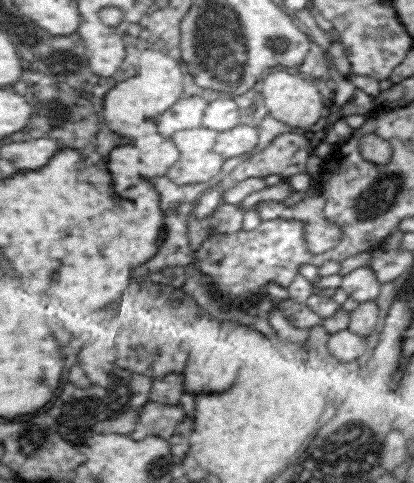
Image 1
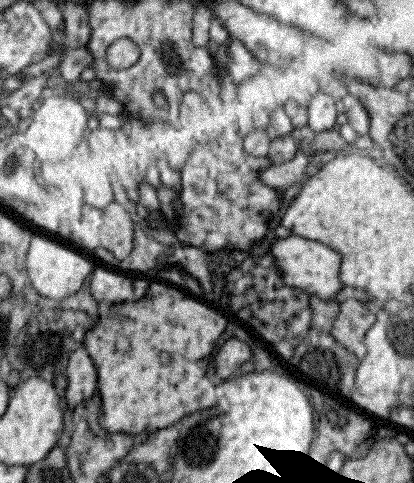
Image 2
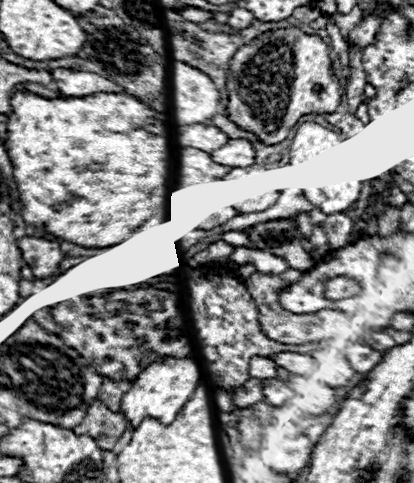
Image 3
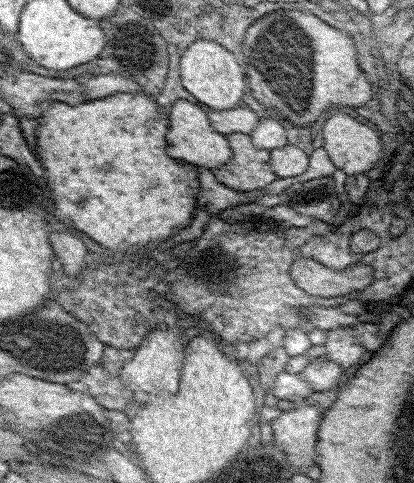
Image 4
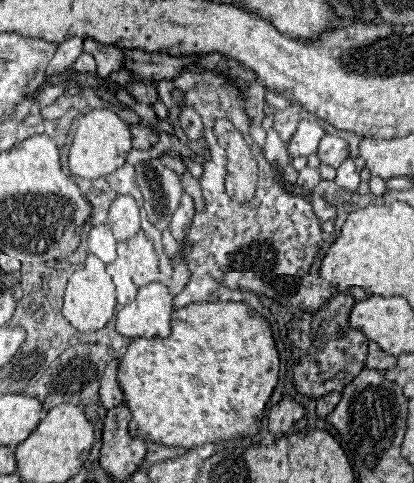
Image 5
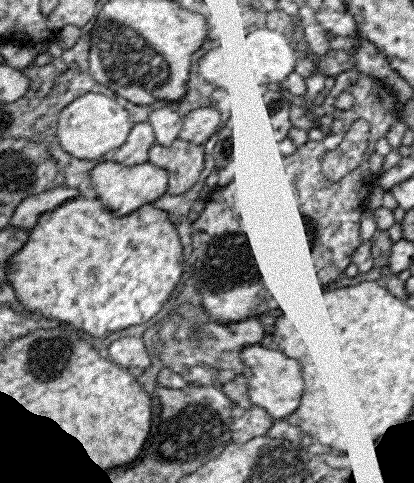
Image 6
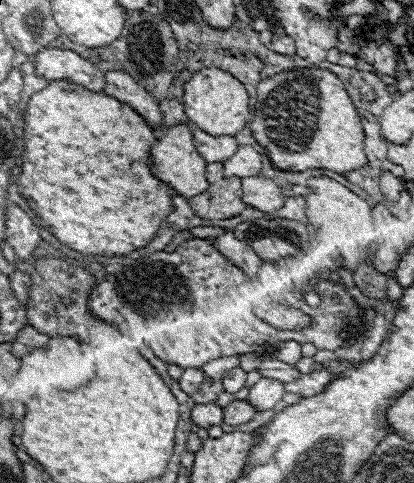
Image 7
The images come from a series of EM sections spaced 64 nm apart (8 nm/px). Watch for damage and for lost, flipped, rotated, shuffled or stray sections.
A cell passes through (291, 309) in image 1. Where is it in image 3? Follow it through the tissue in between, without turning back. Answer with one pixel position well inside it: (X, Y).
(252, 392)

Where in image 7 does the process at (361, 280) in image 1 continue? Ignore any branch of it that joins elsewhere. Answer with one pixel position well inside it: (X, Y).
(266, 394)

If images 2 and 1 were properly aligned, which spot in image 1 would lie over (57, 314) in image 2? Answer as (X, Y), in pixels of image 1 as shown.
(90, 119)

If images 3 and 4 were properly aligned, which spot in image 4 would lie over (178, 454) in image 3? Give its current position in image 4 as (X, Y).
(189, 421)

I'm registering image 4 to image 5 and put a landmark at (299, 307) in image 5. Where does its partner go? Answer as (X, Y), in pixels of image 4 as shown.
(170, 279)

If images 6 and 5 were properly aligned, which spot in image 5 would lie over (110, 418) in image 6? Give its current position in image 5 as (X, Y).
(315, 474)

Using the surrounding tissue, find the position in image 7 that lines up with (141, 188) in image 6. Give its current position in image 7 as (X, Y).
(181, 172)

